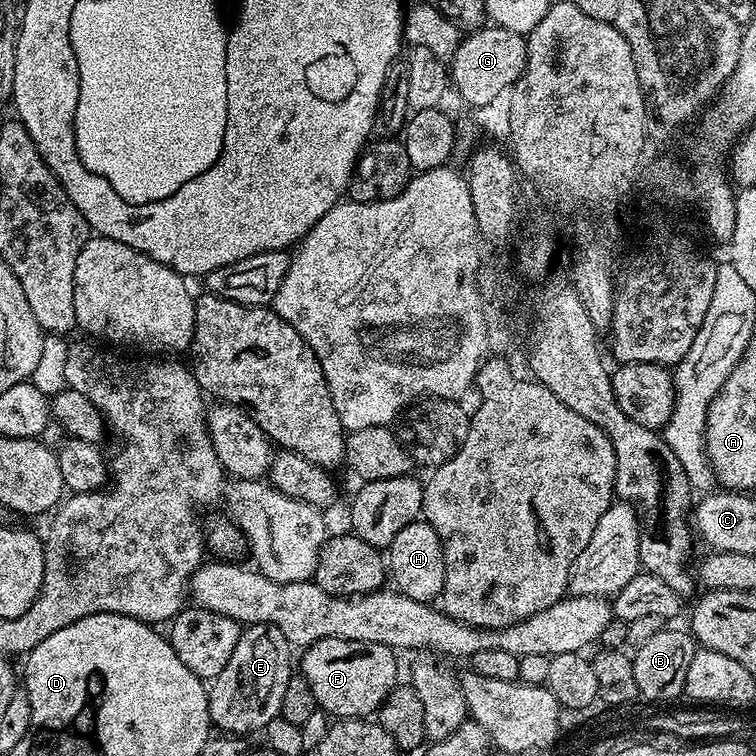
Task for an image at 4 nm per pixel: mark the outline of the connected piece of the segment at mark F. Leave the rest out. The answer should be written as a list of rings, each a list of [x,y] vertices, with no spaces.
[[[326,638],[308,645],[302,656],[302,675],[310,682],[317,705],[336,718],[368,718],[379,713],[384,700],[398,684],[397,653],[381,644]]]

